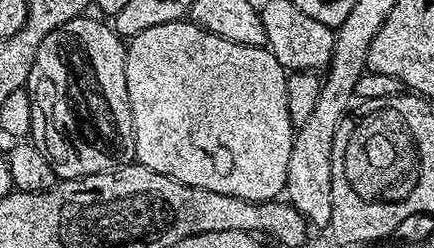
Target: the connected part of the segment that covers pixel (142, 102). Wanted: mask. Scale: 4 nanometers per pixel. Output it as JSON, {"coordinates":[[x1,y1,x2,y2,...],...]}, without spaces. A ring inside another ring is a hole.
{"coordinates":[[189,20,157,24,157,28,145,28,145,32,136,34,126,43,126,47,125,80,135,129,135,156,138,165,148,166,153,172,161,172,181,184,205,188,209,192,225,192,225,196,237,196,246,202,270,202,284,193,295,130,289,120,289,104,285,104,288,71,284,70,270,50,261,46,233,44,233,40,221,40,221,36,213,36,200,26,194,26]]}

